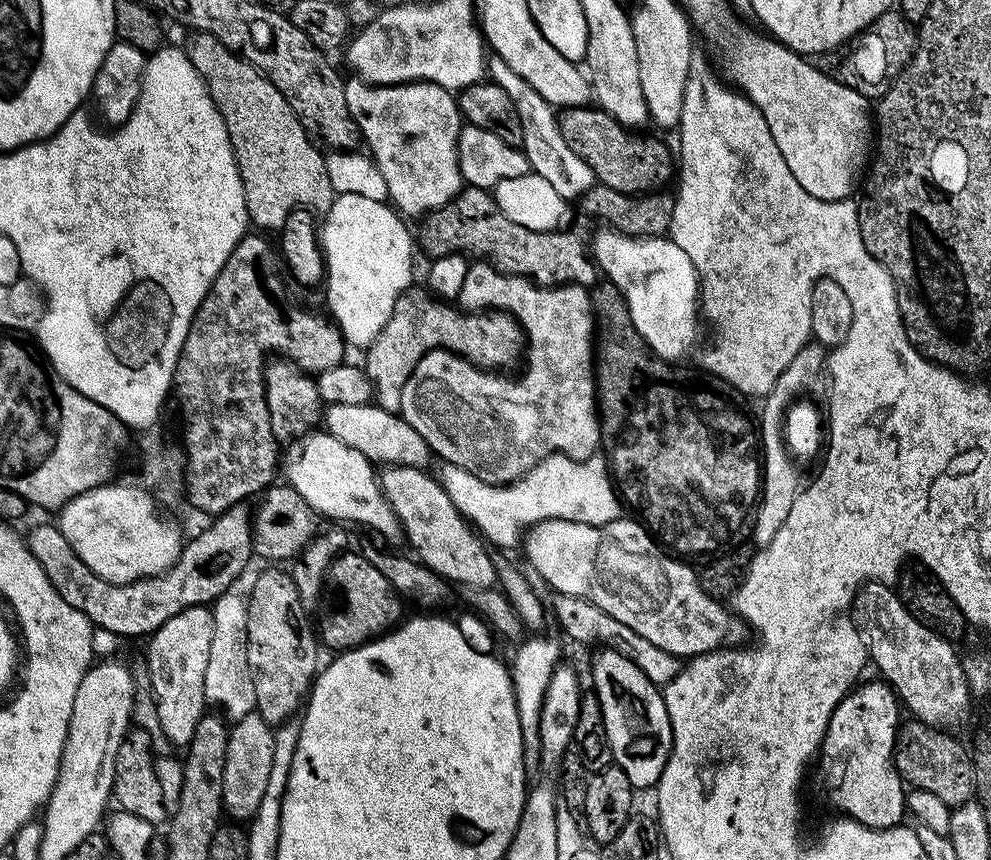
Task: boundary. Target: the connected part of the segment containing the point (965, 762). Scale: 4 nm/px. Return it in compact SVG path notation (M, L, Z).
M915 718L905 719L900 727L896 729L894 759L896 761L896 773L909 789L926 790L930 794L935 794L937 798L942 798L942 802L946 802L948 808L954 809L969 803L973 799L974 770L972 769L972 757L969 749L965 745L963 748L952 736L955 735L946 730L932 728L921 720Z

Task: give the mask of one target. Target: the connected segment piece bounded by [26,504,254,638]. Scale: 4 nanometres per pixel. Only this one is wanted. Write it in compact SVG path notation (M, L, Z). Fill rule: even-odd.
M235 504L215 517L192 541L185 543L180 550L180 557L170 570L160 576L143 576L129 584L111 584L106 578L98 578L78 554L62 538L59 527L52 524L36 524L26 532L28 549L42 570L46 570L46 578L96 628L110 630L115 636L151 637L174 614L182 614L182 610L202 608L216 603L222 594L233 591L236 579L244 572L248 559L253 559L252 550L252 516L244 504Z

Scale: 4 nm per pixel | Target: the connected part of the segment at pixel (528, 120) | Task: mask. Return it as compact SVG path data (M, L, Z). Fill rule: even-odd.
M495 58L489 59L486 64L486 72L491 83L500 84L502 90L506 90L506 94L510 96L510 102L520 119L522 151L524 157L528 159L529 169L535 175L546 178L546 182L550 182L552 189L563 200L579 201L594 187L597 178L590 170L590 166L586 166L586 162L582 162L582 158L578 158L578 154L574 154L574 150L570 150L570 146L566 146L566 138L562 138L560 133L560 122L553 105L548 104L546 98L542 98L542 94L538 94L538 90L534 90L534 86L530 86L530 82L518 78L518 74L514 74L514 70L510 70L510 66L506 66L506 62Z

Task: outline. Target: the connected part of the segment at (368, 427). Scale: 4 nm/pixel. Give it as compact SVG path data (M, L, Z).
M375 402L367 404L330 404L322 412L323 427L338 442L358 450L376 466L395 466L404 464L408 468L426 465L430 457L427 442L420 437L418 430L405 422L403 416L382 410Z

